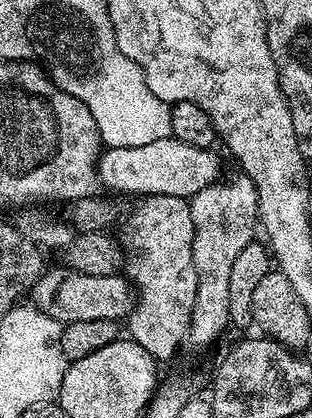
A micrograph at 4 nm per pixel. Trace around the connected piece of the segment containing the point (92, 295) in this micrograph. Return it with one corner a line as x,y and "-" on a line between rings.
59,265
43,270
32,289
32,303
57,323
67,324
72,321
96,321
112,319
122,321
130,314
132,306
132,287
121,274
92,277
88,273
73,271
71,267

